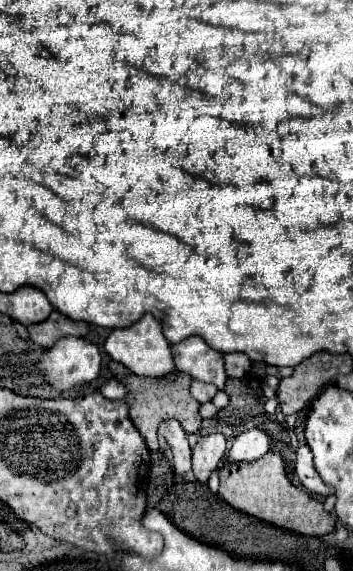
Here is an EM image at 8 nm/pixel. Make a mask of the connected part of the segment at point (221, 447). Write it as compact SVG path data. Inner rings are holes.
M206 435L200 437L192 449L192 471L200 483L206 483L210 473L218 467L220 459L226 455L226 437L224 435Z

